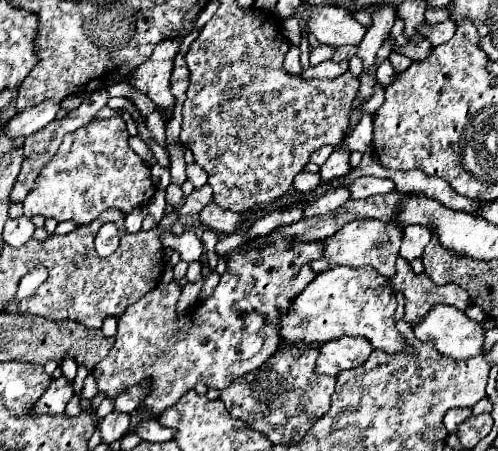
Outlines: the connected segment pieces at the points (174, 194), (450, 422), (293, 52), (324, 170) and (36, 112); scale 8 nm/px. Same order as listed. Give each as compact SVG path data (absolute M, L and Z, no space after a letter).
M170 185L170 187L166 189L166 203L168 203L168 205L178 207L180 201L182 201L182 197L184 197L184 193L182 193L182 189L180 189L178 185Z
M460 407L460 409L450 409L446 415L444 415L444 425L446 425L446 429L450 431L450 433L454 433L456 429L458 429L458 425L462 423L462 421L466 421L468 417L472 415L472 411L470 411L470 407Z
M292 45L286 53L286 59L284 59L284 69L288 69L288 73L292 75L300 75L302 73L302 67L300 67L300 47Z
M338 145L334 149L334 153L330 155L330 159L320 167L320 177L326 179L334 179L334 177L342 177L346 175L346 171L352 171L350 167L350 149L346 149L344 145Z
M46 99L44 103L34 105L30 109L24 109L16 117L12 117L10 123L6 125L4 133L8 137L18 137L18 135L26 135L28 137L28 135L36 133L38 129L44 129L56 117L58 109L60 109L60 103Z

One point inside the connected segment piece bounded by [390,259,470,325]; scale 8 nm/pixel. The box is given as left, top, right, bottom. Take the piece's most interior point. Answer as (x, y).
(421, 294)

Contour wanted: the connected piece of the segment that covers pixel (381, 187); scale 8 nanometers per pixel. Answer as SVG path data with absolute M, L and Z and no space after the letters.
M360 177L352 187L348 187L352 199L366 199L372 195L386 195L396 189L392 179L378 179L378 177Z

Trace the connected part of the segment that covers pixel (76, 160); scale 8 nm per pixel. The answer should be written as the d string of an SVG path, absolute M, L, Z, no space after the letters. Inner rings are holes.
M112 117L112 119L94 119L90 125L76 129L74 133L68 133L58 149L58 153L50 159L50 163L40 171L34 189L26 195L24 199L24 215L34 217L34 215L44 215L44 217L54 217L56 221L76 221L78 225L92 223L102 211L108 209L118 209L124 215L128 215L136 207L144 207L152 201L156 187L150 177L150 167L128 147L128 129L126 121L122 117Z

